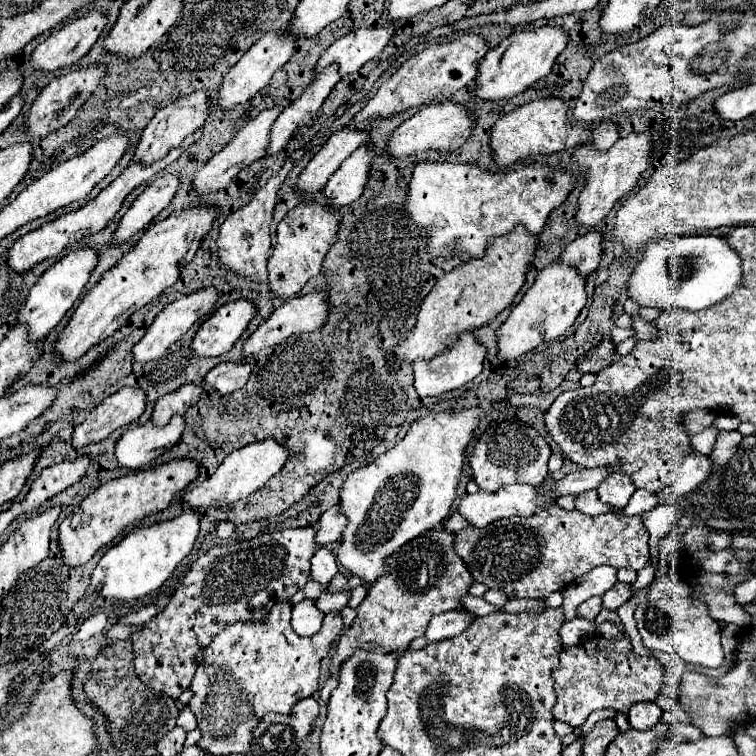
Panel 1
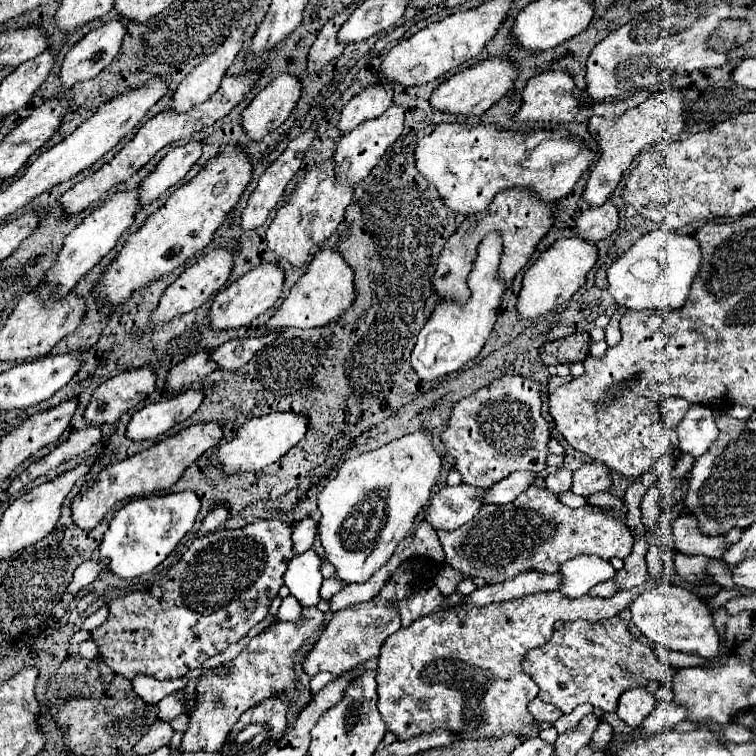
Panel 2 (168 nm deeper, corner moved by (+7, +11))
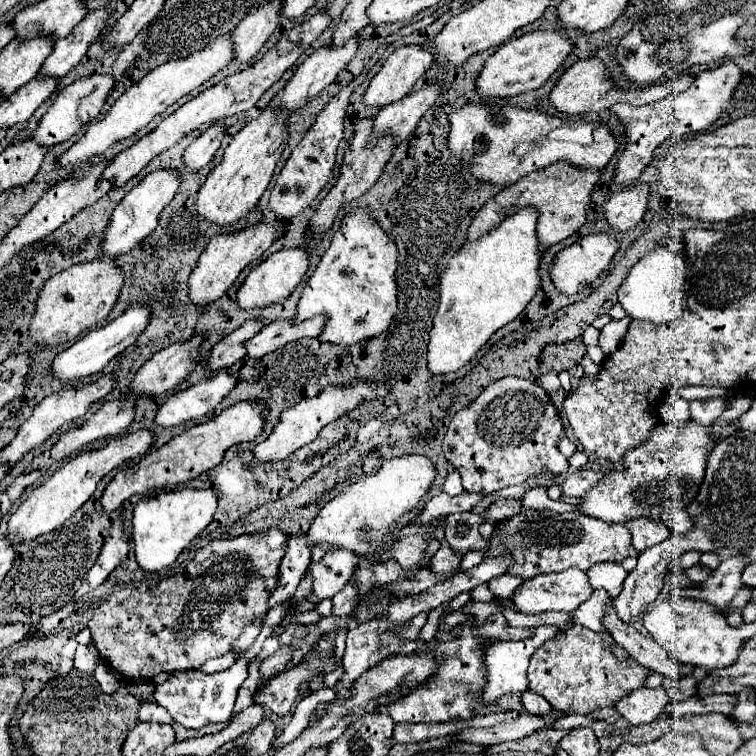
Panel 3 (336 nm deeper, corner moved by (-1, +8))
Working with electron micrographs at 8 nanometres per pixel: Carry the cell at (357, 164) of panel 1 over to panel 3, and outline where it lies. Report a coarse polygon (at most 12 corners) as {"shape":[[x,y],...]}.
{"shape":[[432,83],[382,107],[376,135],[390,133],[400,143],[444,93]]}

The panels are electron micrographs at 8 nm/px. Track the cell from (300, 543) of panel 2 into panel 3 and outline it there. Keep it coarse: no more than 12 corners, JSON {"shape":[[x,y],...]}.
{"shape":[[306,535],[288,539],[268,609],[294,597],[310,565]]}

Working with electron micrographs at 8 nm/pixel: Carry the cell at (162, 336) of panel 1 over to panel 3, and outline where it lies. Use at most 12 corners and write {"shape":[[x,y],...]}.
{"shape":[[264,221],[214,235],[190,275],[190,299],[220,299],[280,237]]}

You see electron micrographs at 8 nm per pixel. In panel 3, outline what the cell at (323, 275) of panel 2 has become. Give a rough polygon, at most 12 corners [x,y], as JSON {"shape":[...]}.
{"shape":[[368,207],[350,211],[296,317],[354,345],[398,309],[398,247]]}

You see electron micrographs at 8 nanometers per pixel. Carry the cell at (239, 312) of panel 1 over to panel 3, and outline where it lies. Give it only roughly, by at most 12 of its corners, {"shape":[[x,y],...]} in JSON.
{"shape":[[304,247],[272,253],[240,285],[242,309],[286,299],[310,265]]}

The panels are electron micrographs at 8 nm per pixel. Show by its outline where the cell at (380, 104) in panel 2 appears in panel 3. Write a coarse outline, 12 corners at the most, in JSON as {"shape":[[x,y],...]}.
{"shape":[[422,45],[396,49],[370,81],[364,103],[400,101],[430,69]]}

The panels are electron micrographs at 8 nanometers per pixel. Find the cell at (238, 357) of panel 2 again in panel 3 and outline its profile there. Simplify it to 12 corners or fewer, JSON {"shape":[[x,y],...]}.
{"shape":[[326,315],[298,323],[268,323],[248,343],[248,357],[264,357],[290,341],[318,337]]}

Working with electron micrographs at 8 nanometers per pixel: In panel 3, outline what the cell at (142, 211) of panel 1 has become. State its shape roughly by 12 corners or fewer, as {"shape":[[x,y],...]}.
{"shape":[[210,125],[184,153],[198,171],[216,155],[226,127]]}

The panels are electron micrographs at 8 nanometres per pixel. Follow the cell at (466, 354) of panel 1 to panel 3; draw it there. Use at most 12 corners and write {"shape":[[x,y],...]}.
{"shape":[[524,207],[440,275],[430,373],[458,371],[540,289]]}

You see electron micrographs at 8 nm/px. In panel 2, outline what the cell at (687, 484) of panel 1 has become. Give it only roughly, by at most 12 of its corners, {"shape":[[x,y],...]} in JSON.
{"shape":[[692,404],[678,452],[700,458],[718,436],[712,408]]}

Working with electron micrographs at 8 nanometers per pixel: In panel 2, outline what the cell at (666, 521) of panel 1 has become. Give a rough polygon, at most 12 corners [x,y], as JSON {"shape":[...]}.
{"shape":[[609,492],[587,497],[587,503],[601,507],[623,508],[623,499]]}

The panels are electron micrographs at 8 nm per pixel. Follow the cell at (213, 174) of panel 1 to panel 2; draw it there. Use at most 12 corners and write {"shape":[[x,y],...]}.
{"shape":[[272,80],[242,112],[242,130],[258,142],[294,110],[302,84]]}

